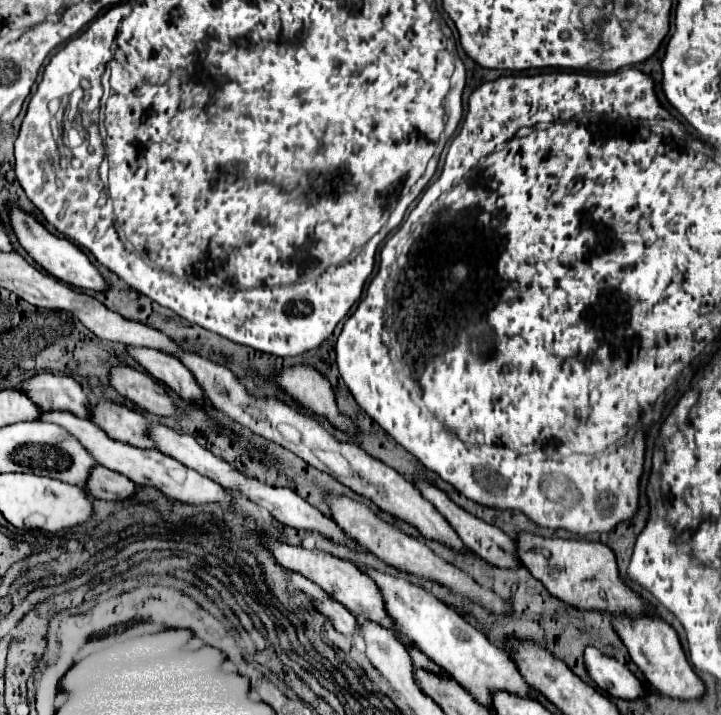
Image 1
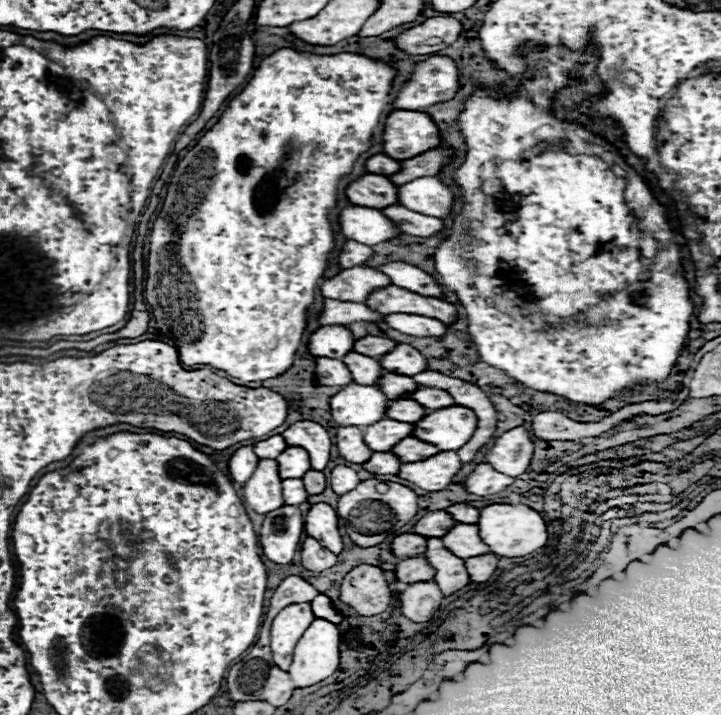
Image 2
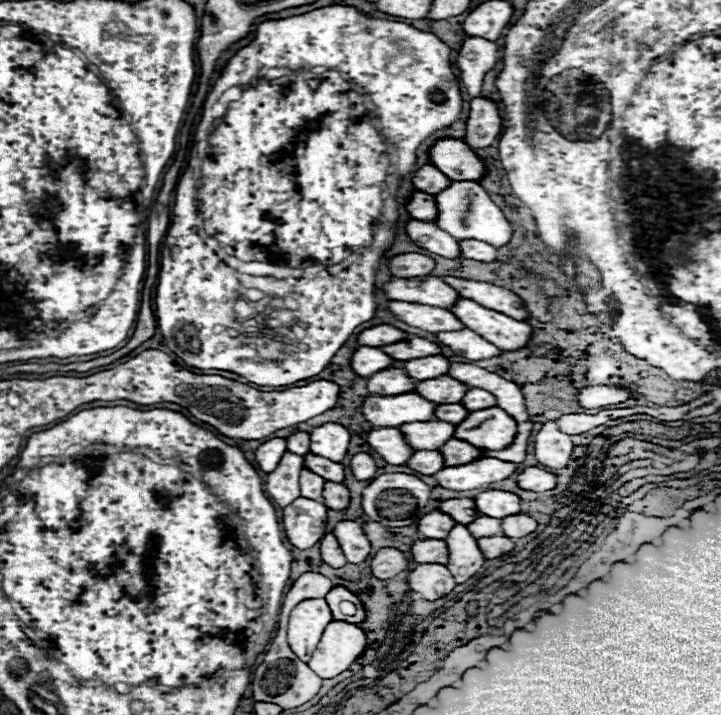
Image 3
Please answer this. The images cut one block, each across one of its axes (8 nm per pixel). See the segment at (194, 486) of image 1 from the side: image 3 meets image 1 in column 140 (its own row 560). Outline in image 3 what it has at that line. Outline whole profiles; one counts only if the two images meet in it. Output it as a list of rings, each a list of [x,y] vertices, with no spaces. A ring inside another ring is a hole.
[[[454,526],[450,534],[444,538],[448,544],[448,570],[456,578],[458,584],[474,576],[484,564],[484,554],[478,548],[476,538],[472,538],[468,526]]]

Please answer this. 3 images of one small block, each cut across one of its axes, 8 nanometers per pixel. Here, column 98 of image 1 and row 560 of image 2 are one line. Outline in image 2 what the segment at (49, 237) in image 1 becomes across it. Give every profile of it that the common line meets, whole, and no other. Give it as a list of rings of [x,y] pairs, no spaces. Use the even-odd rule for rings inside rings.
[[[280,506],[266,514],[260,528],[260,546],[264,554],[276,564],[294,560],[298,544],[304,534],[304,516],[298,506]]]

